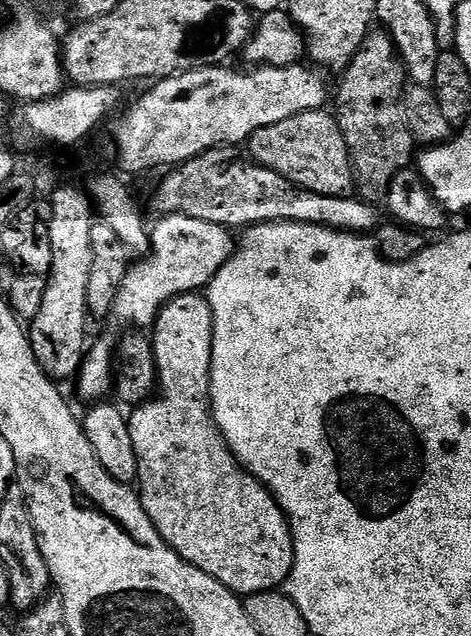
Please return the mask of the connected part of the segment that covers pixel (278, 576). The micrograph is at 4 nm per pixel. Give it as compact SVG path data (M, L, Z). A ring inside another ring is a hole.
M188 295L174 298L169 304L162 307L157 322L151 329L153 343L153 356L157 359L157 380L159 382L159 395L136 406L128 414L131 427L131 443L135 443L135 455L139 459L139 471L136 484L139 486L139 496L151 523L159 531L159 535L177 554L187 563L199 567L199 571L207 571L211 579L219 579L223 587L242 598L250 597L253 593L262 593L268 589L280 590L289 580L289 572L293 569L293 532L289 529L289 519L273 494L259 479L255 479L238 463L236 455L229 449L225 437L221 434L215 419L213 407L209 399L211 391L211 359L213 358L213 312L208 300L201 295Z

